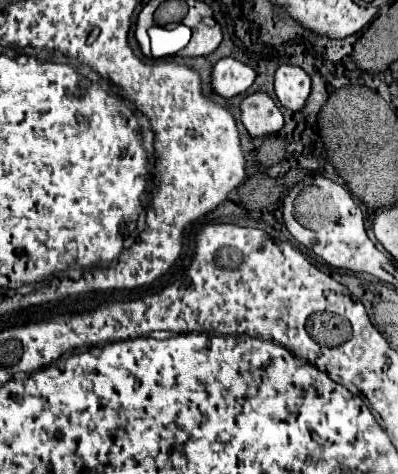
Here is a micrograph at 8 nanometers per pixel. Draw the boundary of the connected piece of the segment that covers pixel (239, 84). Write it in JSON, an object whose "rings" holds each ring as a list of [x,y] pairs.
{"rings":[[[222,58],[220,62],[216,62],[212,70],[210,86],[218,96],[232,98],[246,92],[252,86],[254,78],[256,78],[256,72],[250,66],[234,58]]]}

